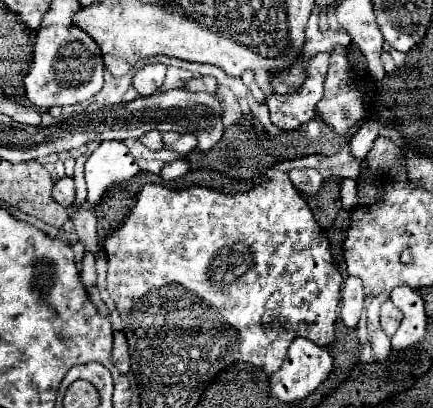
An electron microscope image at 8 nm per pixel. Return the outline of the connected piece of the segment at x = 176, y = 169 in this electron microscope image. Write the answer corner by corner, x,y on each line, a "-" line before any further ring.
175,159
171,163
165,163
165,167
161,169
161,177
165,181
171,181
171,179
179,179
181,175
185,175
189,171
189,163
187,159

